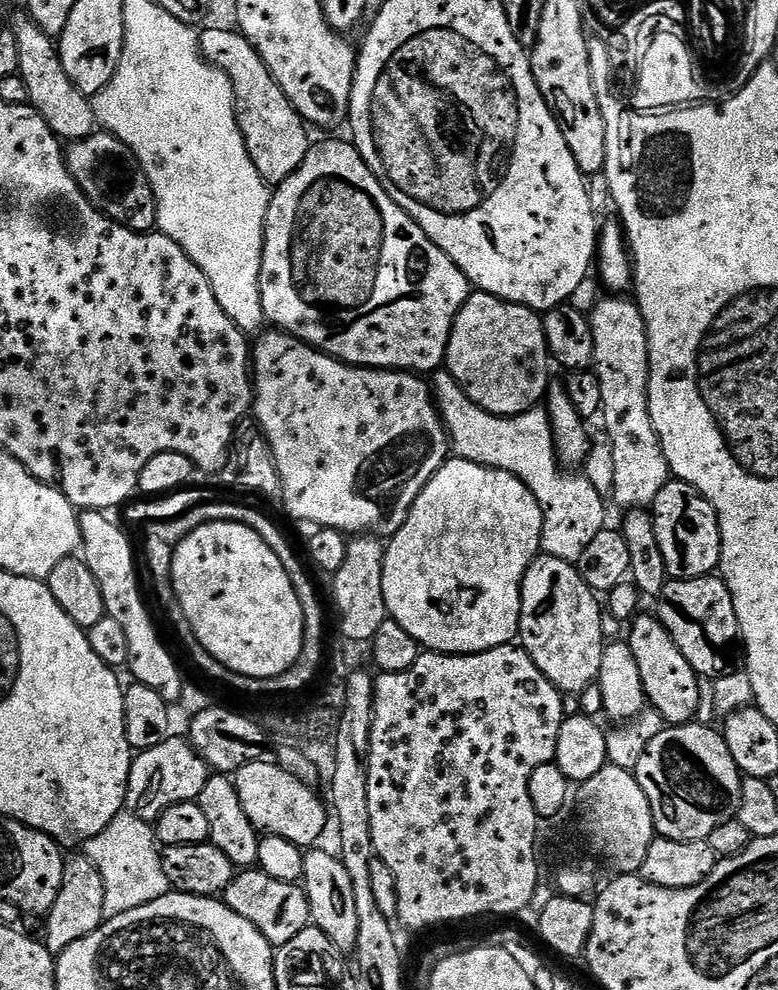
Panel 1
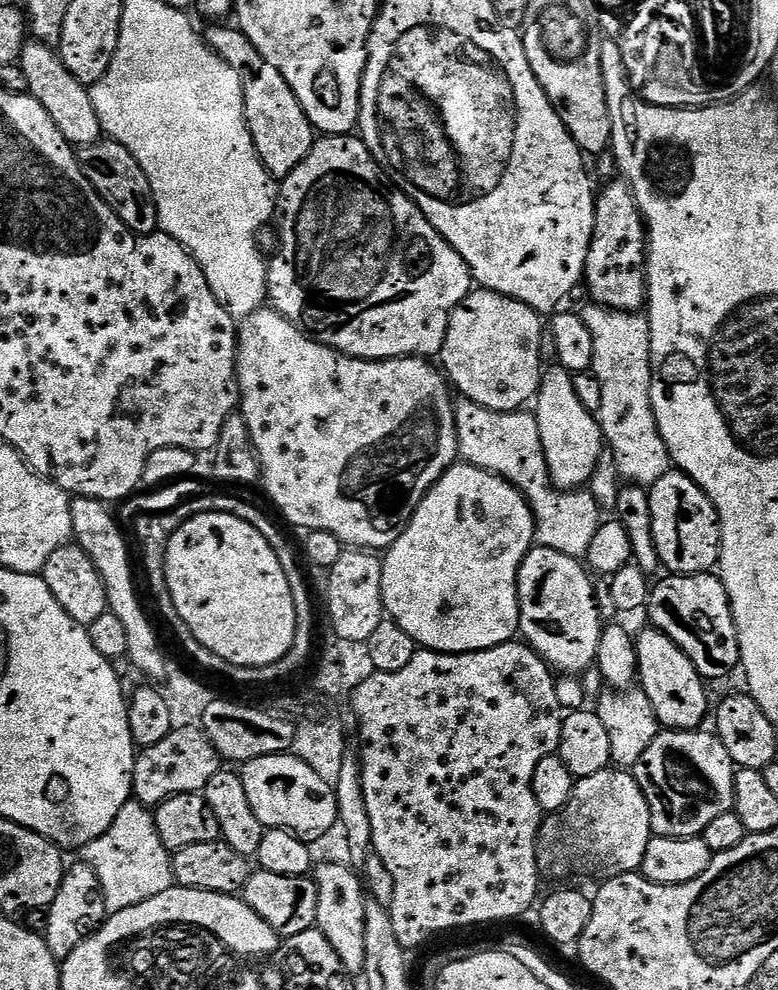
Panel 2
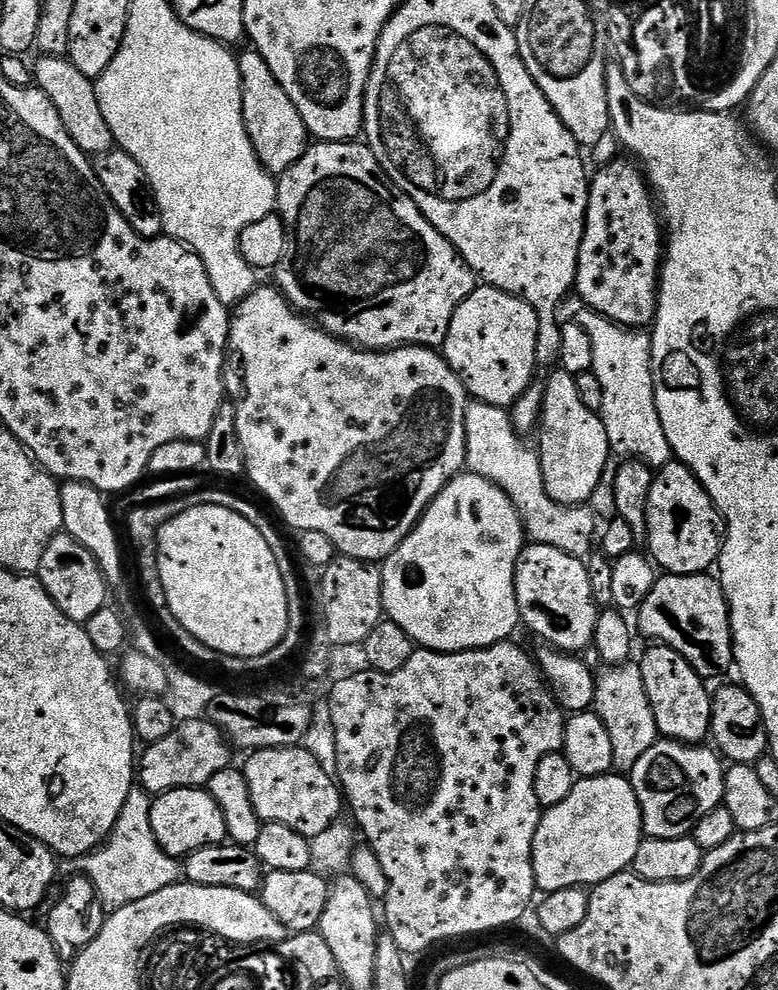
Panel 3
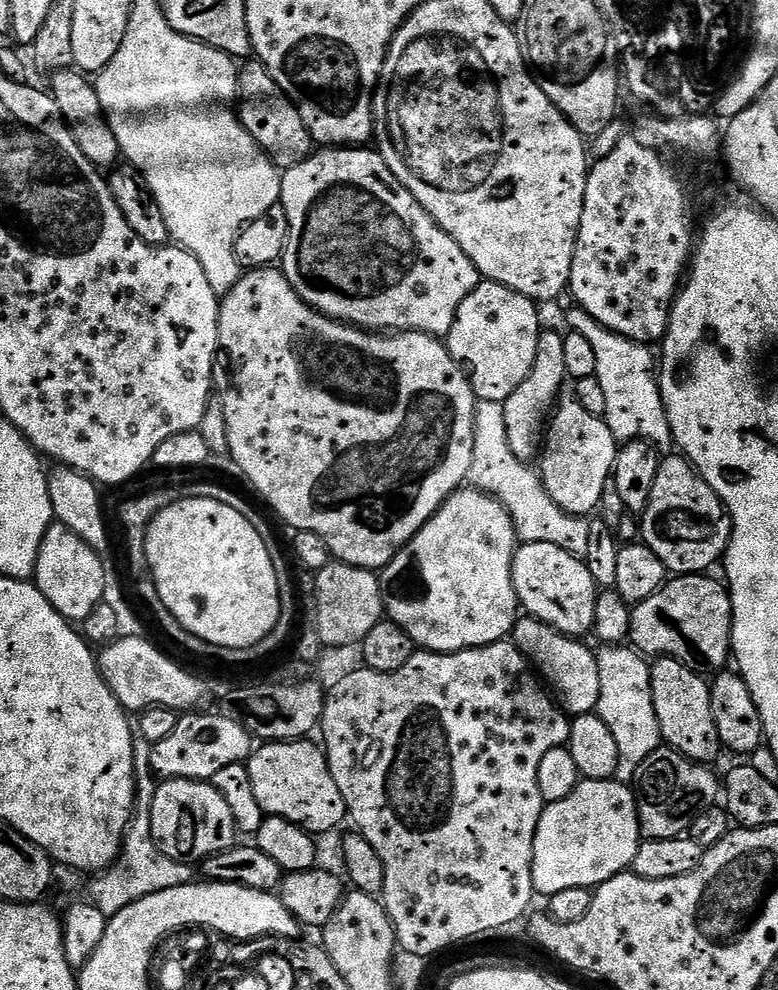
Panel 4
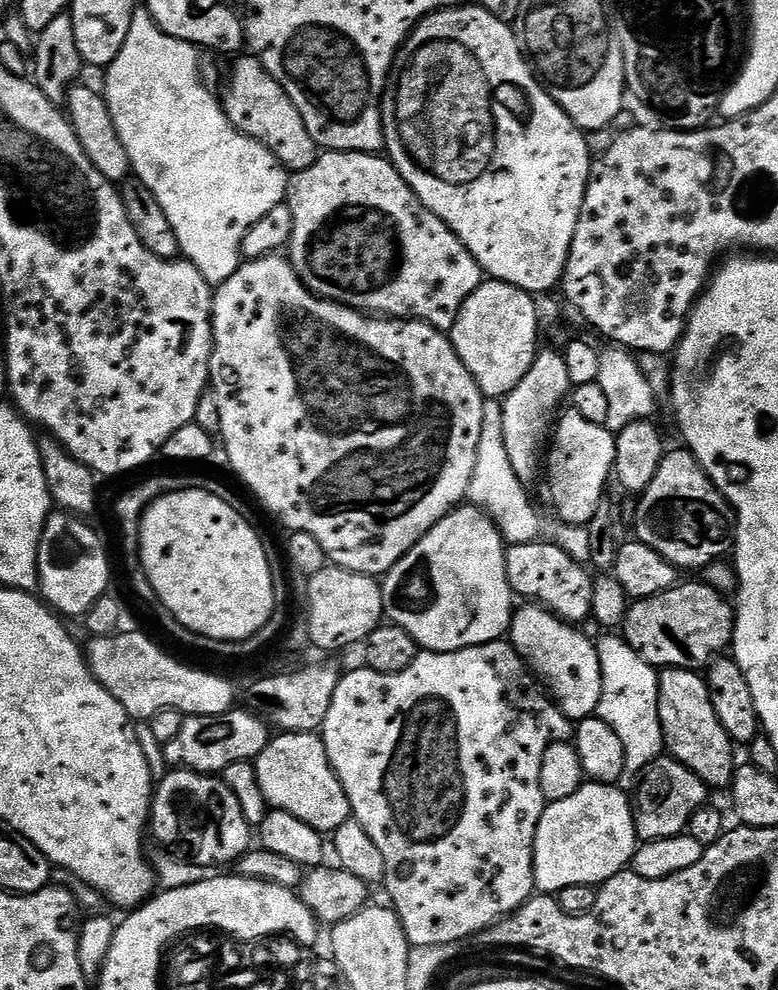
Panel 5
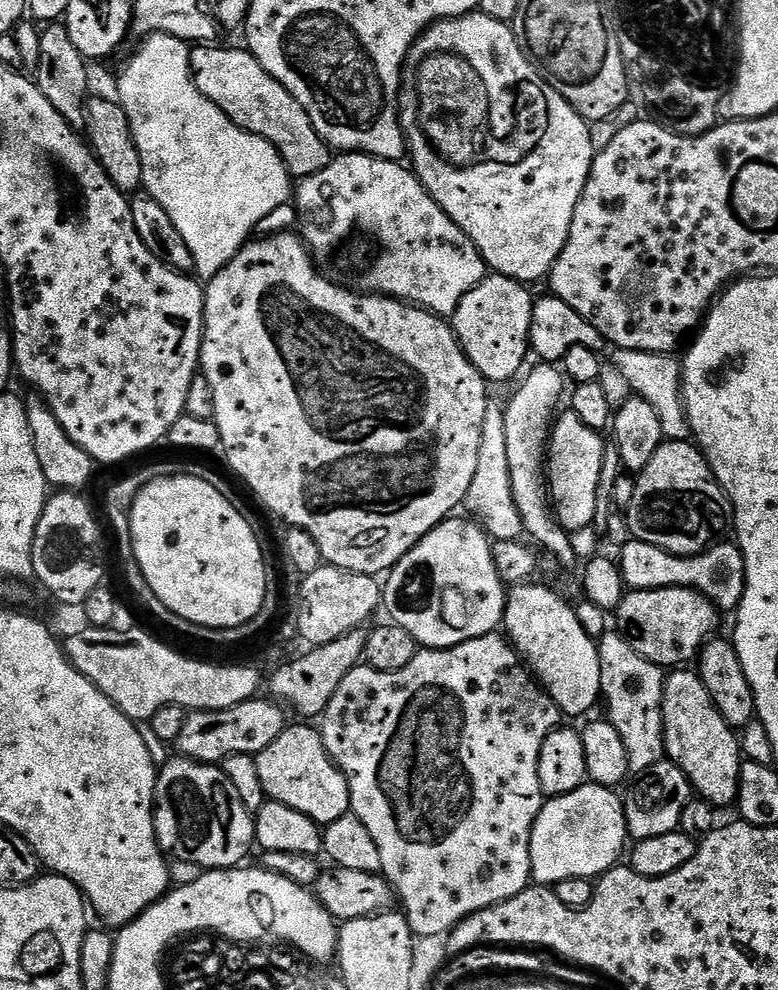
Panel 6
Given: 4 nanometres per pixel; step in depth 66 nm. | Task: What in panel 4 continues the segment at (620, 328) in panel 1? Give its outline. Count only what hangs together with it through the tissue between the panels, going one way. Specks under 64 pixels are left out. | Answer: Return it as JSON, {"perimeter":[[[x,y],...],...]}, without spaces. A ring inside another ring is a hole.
{"perimeter":[[[572,306],[568,312],[568,328],[582,334],[590,341],[594,355],[598,358],[595,376],[602,382],[602,395],[606,398],[603,420],[608,424],[617,442],[643,440],[651,444],[657,452],[668,454],[673,451],[674,441],[670,430],[670,418],[662,402],[660,382],[654,367],[654,352],[649,345],[627,340],[624,336],[606,330],[586,310]]]}

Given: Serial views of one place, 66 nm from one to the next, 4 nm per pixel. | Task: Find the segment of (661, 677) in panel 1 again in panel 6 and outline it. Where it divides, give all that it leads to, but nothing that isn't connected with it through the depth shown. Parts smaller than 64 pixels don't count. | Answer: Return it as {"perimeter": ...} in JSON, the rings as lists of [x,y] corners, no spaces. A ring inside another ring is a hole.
{"perimeter":[[[676,670],[665,679],[664,682],[664,750],[667,759],[671,760],[686,774],[688,781],[692,783],[692,791],[699,799],[714,805],[717,810],[735,805],[738,786],[740,785],[740,766],[742,753],[740,750],[740,737],[718,714],[706,686],[700,680],[699,675],[692,670]]]}

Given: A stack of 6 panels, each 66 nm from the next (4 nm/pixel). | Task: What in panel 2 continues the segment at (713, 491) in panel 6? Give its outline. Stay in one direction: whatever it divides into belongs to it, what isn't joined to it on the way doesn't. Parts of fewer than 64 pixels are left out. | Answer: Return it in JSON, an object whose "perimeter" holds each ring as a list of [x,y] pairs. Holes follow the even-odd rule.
{"perimeter":[[[670,470],[658,478],[648,489],[650,518],[654,530],[654,542],[660,555],[661,565],[669,573],[682,576],[696,576],[700,572],[711,573],[720,562],[720,515],[710,498],[691,478],[679,470]]]}

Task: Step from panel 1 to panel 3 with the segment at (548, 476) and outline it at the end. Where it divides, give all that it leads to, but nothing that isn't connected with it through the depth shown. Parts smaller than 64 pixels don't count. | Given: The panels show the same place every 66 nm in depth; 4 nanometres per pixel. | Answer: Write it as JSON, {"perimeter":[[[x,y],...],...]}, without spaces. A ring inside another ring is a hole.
{"perimeter":[[[472,400],[466,410],[467,471],[494,482],[514,502],[524,523],[527,539],[534,544],[554,546],[571,556],[587,557],[598,540],[598,517],[591,507],[560,505],[546,492],[543,485],[540,458],[524,445],[525,437],[512,425],[509,409],[499,408],[481,400]]]}

